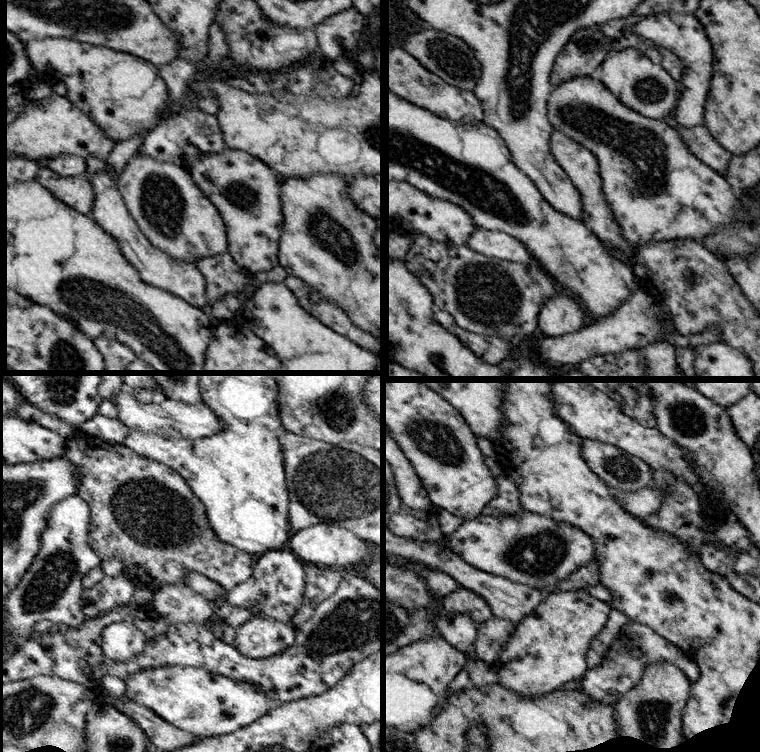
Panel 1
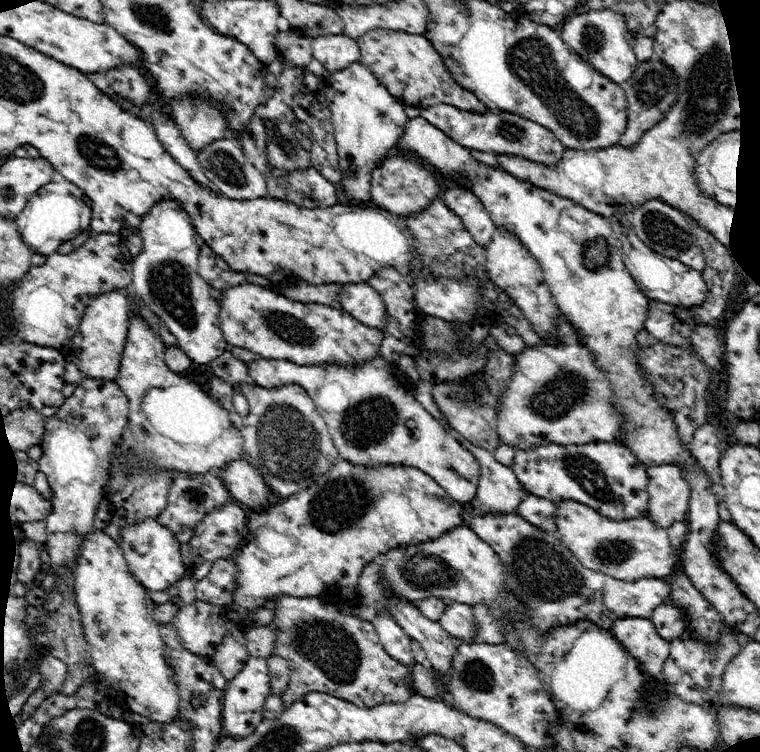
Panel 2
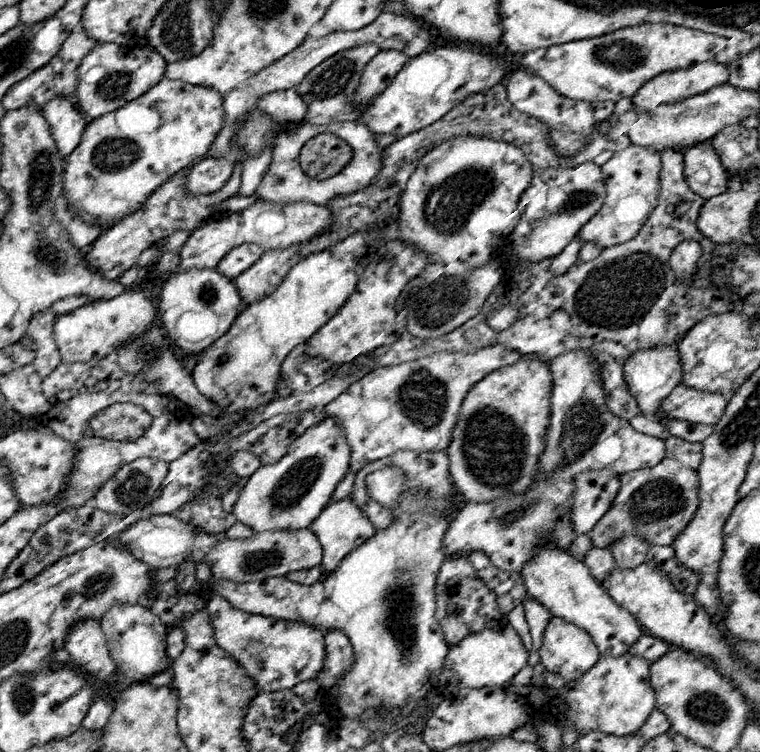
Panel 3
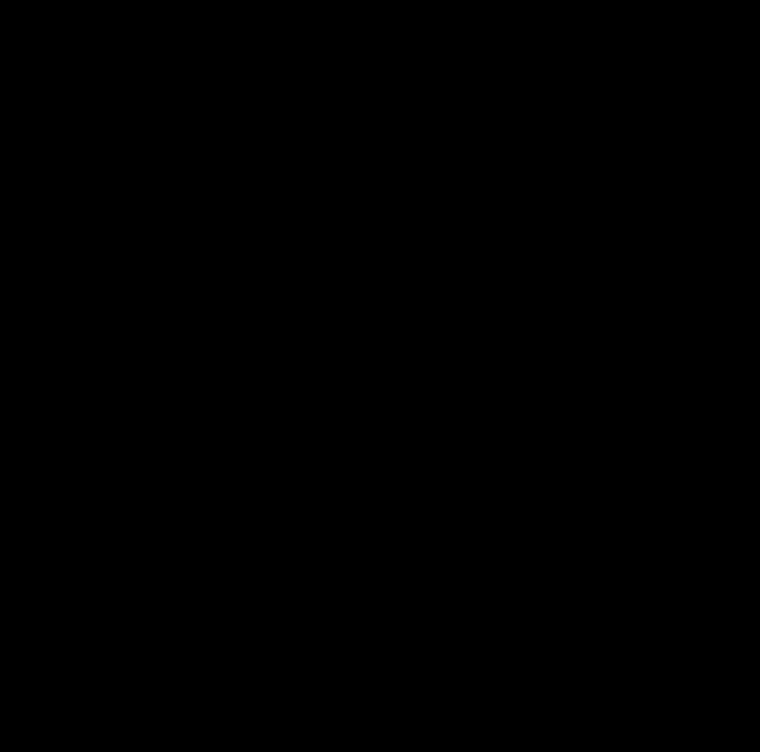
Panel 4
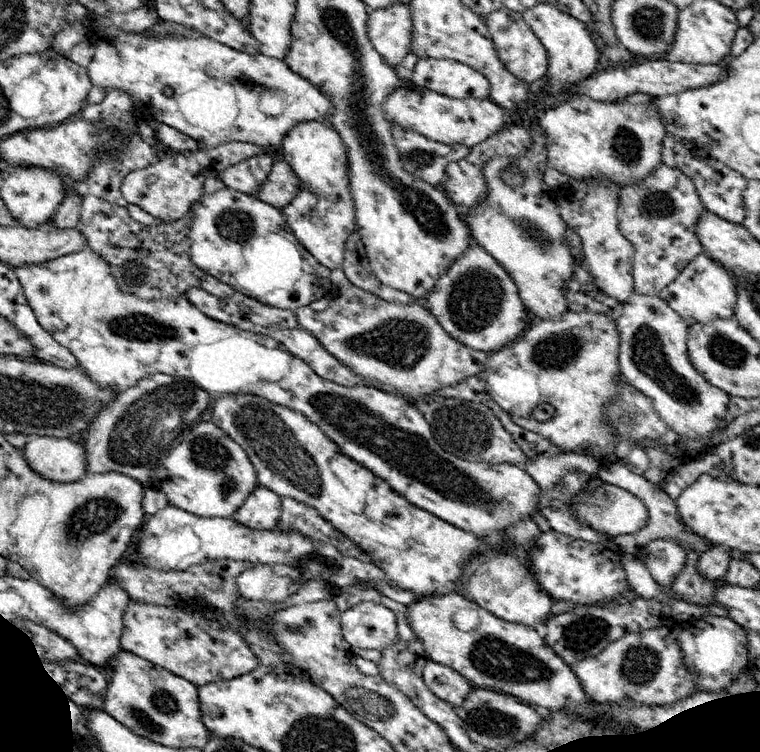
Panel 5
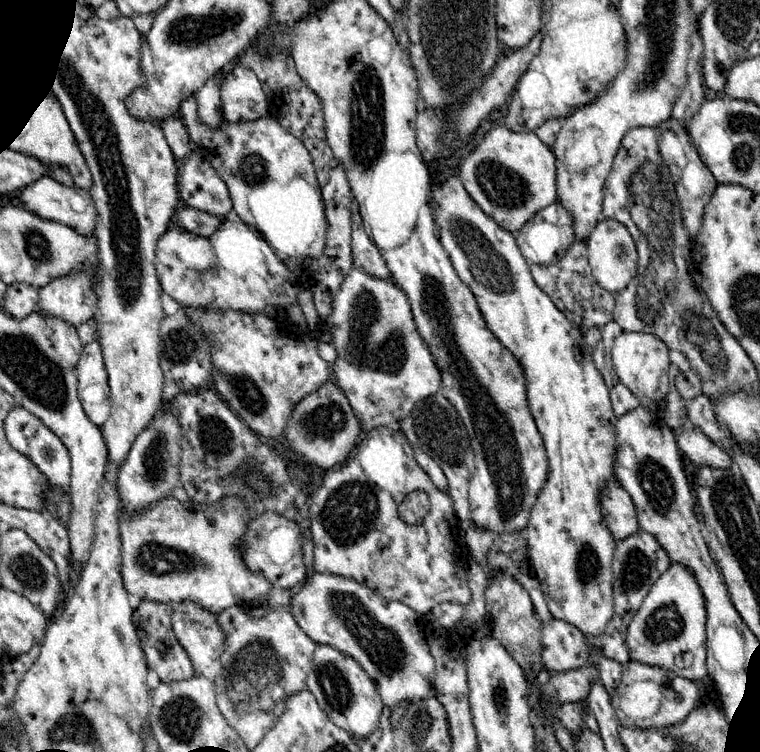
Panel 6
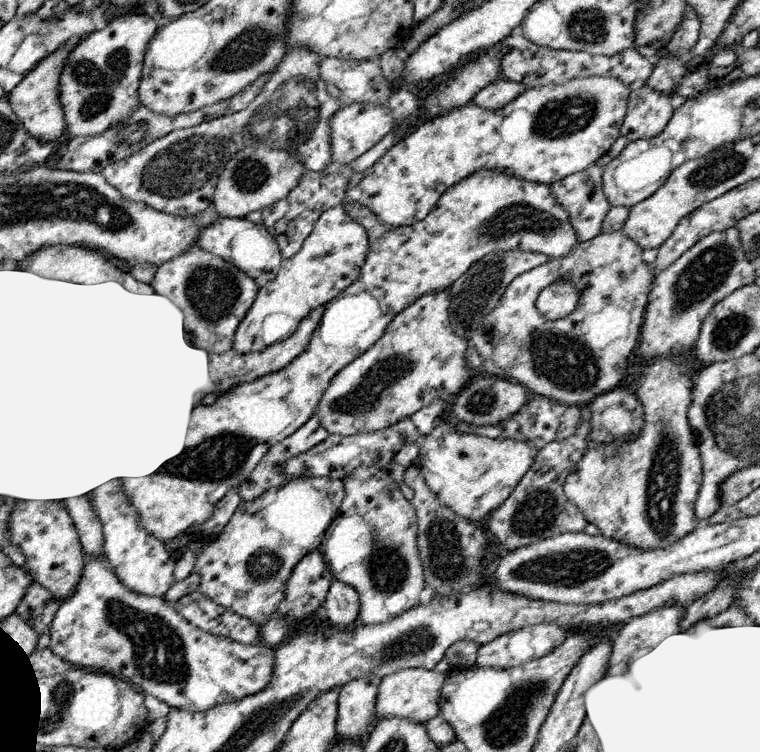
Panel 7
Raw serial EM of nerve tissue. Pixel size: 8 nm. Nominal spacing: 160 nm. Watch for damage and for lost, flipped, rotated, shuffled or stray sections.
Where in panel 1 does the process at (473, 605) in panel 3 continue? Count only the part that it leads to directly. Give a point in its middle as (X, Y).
(322, 583)

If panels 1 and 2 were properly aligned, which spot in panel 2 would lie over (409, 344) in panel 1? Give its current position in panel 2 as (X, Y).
(405, 347)

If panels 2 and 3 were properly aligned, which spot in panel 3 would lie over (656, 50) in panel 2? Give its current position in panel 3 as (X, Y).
(147, 36)

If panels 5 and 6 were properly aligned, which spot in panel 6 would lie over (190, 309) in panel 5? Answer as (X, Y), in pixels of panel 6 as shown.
(343, 145)

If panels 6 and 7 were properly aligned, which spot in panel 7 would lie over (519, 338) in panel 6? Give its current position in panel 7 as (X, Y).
(356, 252)

